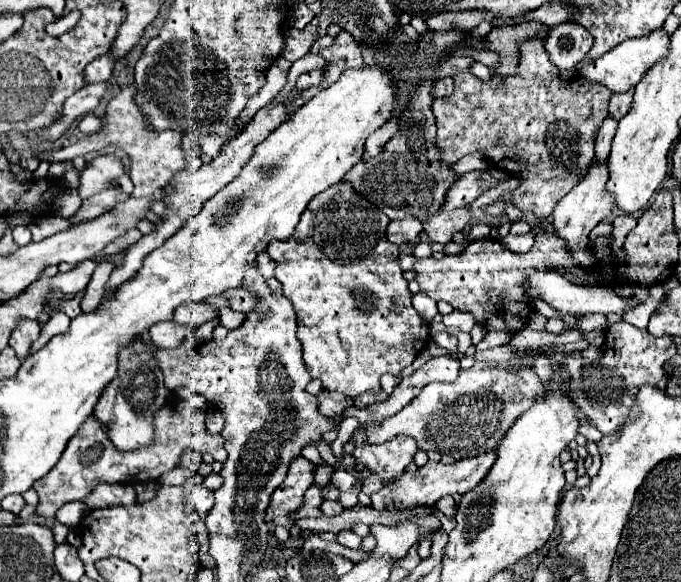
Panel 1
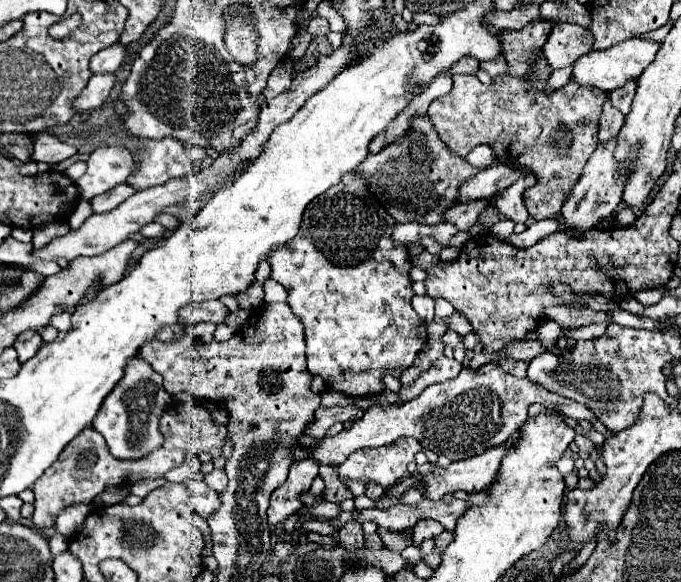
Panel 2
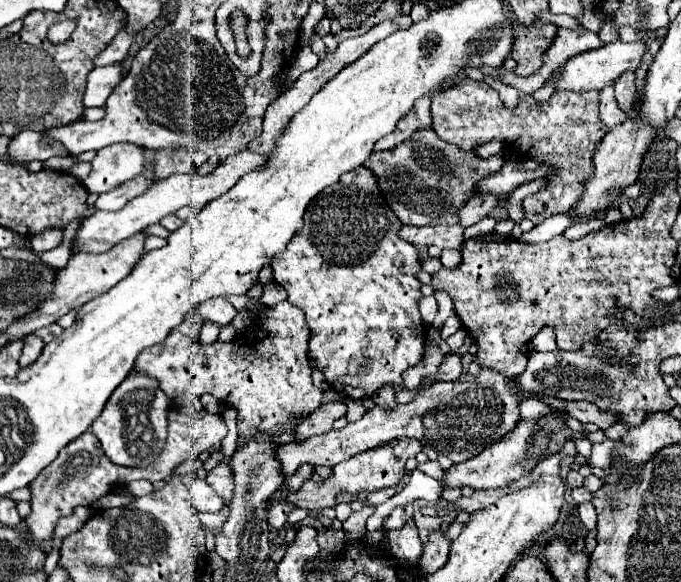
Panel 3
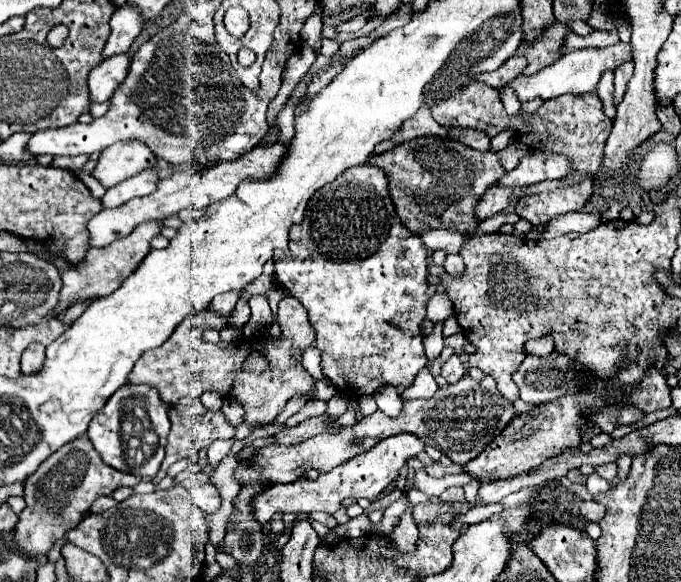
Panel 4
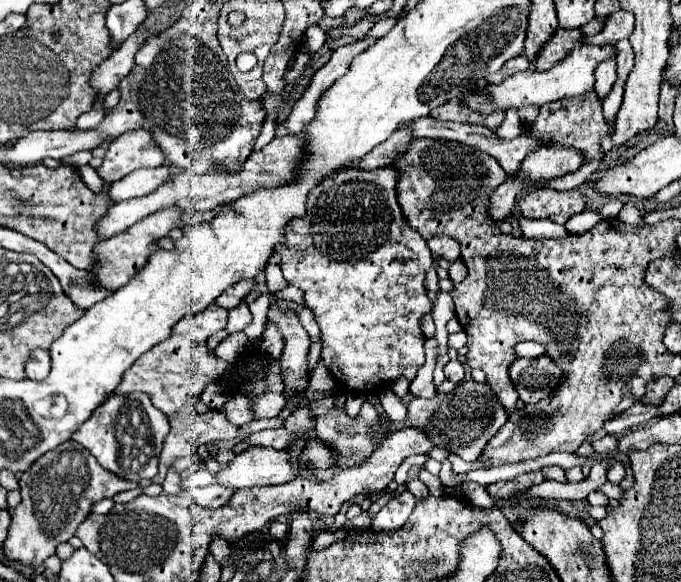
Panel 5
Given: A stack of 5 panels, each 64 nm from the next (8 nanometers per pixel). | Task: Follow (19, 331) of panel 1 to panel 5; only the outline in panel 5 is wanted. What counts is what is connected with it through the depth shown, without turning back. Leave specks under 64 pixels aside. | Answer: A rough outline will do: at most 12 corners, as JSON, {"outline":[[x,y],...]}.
{"outline":[[34,350],[26,366],[30,380],[44,380],[50,372],[50,354]]}

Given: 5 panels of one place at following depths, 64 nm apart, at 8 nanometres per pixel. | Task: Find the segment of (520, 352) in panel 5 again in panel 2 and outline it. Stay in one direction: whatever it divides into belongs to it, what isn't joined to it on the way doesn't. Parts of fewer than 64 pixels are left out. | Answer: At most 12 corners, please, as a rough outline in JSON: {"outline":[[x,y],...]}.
{"outline":[[542,322],[538,342],[552,348],[562,332],[558,322]]}

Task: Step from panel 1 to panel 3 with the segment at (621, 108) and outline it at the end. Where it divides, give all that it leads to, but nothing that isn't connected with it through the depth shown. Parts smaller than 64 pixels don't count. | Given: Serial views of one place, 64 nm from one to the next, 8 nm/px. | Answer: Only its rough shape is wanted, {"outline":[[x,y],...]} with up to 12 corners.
{"outline":[[634,72],[616,80],[618,104],[630,104],[634,94]]}

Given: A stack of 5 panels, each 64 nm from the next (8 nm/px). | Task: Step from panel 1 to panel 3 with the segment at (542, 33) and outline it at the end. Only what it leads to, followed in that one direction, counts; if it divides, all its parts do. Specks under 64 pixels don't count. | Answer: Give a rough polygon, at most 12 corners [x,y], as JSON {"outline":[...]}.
{"outline":[[536,22],[516,30],[518,76],[532,76],[544,64],[558,26]]}

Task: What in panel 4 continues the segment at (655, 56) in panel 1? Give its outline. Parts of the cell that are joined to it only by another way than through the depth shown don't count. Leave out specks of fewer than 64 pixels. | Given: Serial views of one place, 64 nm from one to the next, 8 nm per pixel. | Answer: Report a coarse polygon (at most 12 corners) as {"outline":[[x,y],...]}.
{"outline":[[630,44],[580,48],[506,86],[520,102],[586,94],[604,70],[632,58]]}

